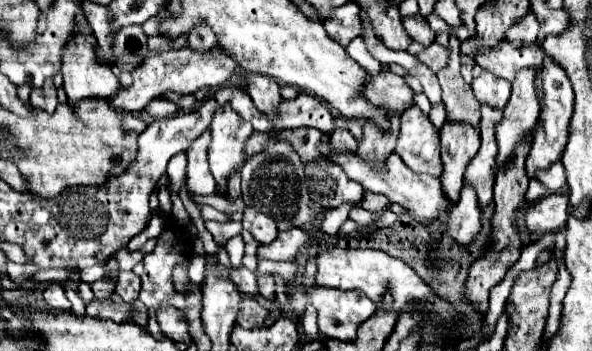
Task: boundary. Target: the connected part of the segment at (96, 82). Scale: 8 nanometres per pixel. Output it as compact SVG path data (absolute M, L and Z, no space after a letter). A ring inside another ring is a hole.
M79 16L79 28L75 28L75 40L71 40L67 48L63 48L63 60L61 60L61 74L65 80L65 92L69 96L71 106L77 106L81 98L91 98L91 96L105 98L107 94L115 94L119 88L119 78L111 68L107 68L107 64L103 64L103 60L95 56L93 44L95 44L95 36L91 36L91 28L87 28L87 20Z

